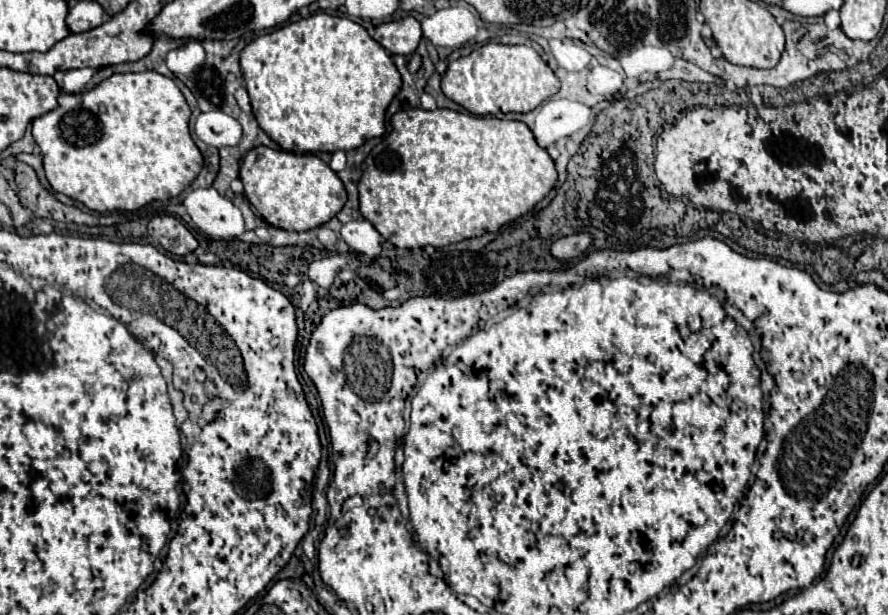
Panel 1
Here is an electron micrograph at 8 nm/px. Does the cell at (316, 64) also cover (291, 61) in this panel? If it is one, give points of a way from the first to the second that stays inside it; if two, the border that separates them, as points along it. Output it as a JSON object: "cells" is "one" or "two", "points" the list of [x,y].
{"cells":"one","points":[[305,74],[293,60]]}

